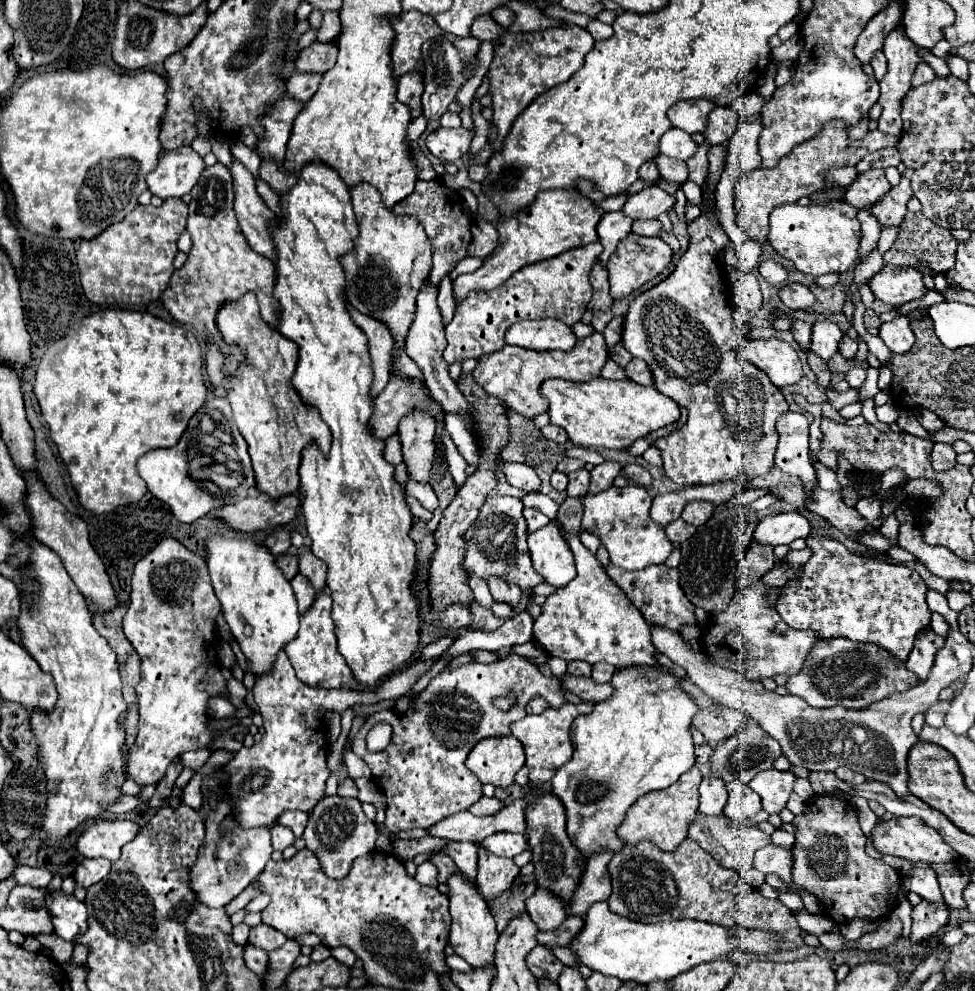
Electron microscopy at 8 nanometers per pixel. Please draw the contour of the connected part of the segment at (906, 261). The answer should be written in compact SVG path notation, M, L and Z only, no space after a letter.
M907 212L901 222L901 232L895 244L883 254L883 260L895 266L915 266L917 262L923 260L929 264L931 270L947 272L955 264L955 250L957 250L957 240L951 236L949 230L939 228L929 218L925 218L921 212Z

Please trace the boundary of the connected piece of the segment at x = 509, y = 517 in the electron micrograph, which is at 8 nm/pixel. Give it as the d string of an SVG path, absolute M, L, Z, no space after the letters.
M491 496L481 506L477 520L465 532L465 558L463 570L467 574L475 574L489 582L493 576L501 576L501 580L509 584L517 584L523 592L533 594L533 588L543 584L541 576L533 572L529 548L527 548L527 528L523 518L523 502L511 496Z

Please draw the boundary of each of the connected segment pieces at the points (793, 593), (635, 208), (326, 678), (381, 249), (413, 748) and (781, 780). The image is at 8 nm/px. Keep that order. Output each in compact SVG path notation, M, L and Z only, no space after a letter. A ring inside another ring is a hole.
M809 536L807 546L813 548L811 560L803 566L799 580L783 586L777 610L795 630L813 630L819 638L849 638L855 642L873 642L883 646L897 660L907 660L915 634L931 624L931 610L925 602L927 586L923 578L905 564L889 564L849 552L841 542L825 536Z
M649 186L637 194L629 194L623 206L623 214L633 220L651 220L659 218L659 214L671 210L675 198L665 194L659 186Z
M317 594L311 608L301 616L299 634L287 644L287 656L297 672L297 678L311 686L323 688L339 688L347 680L351 680L351 670L345 664L343 656L337 652L337 638L335 638L335 624L331 618L333 600L329 594Z
M371 184L353 186L351 200L361 234L355 244L355 262L351 262L351 254L341 260L349 280L347 300L355 310L385 322L397 348L405 342L415 314L415 296L431 270L431 242L413 216L397 216L393 210L385 208L381 192Z
M509 654L507 658L491 662L491 664L471 662L471 664L459 666L455 670L439 672L429 682L429 686L419 694L415 710L409 714L397 714L391 710L383 710L383 712L369 716L353 742L353 750L357 756L361 756L369 764L369 768L375 774L377 786L379 788L383 786L383 794L387 798L387 818L385 818L387 830L397 834L401 830L411 830L411 828L429 828L444 818L453 816L461 810L467 810L473 802L477 802L483 796L483 784L465 766L467 754L481 738L511 734L511 730L509 730L511 722L521 720L525 716L527 702L537 696L543 696L549 702L549 706L553 706L553 708L561 708L563 704L567 704L567 698L557 682L557 678L547 678L527 658L523 658L519 654ZM497 696L513 696L515 704L509 710L499 710L493 704L493 698L497 698ZM377 722L391 724L393 738L391 738L391 744L383 752L371 754L365 750L365 736Z
M761 770L749 786L761 796L763 800L763 810L769 814L779 814L793 790L793 780L795 776L791 772L781 772L781 770Z

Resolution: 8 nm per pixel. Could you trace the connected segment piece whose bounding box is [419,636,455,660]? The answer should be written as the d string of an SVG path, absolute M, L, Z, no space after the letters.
M447 636L447 638L441 638L441 640L437 640L437 642L429 644L429 646L425 646L419 658L425 660L425 658L431 658L431 656L439 656L439 654L443 654L443 652L453 644L453 640L455 640L455 636Z

